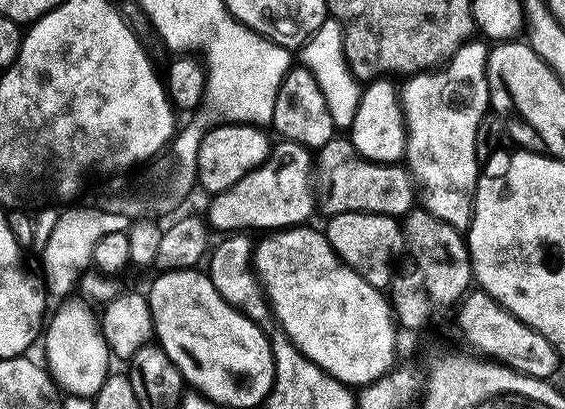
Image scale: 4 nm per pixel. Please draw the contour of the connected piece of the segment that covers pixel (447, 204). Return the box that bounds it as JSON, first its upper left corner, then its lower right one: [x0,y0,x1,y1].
[401,39,491,231]

